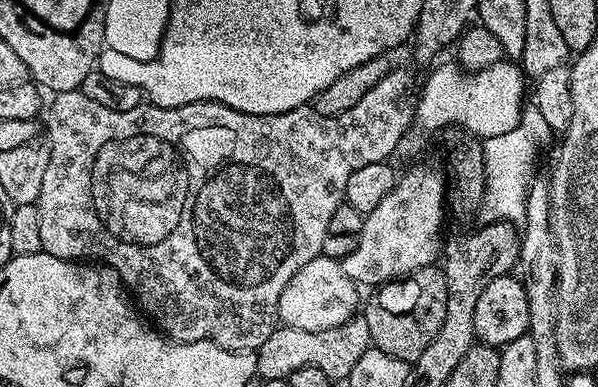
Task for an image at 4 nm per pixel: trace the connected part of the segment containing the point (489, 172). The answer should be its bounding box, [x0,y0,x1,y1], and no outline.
[479,106,551,226]

